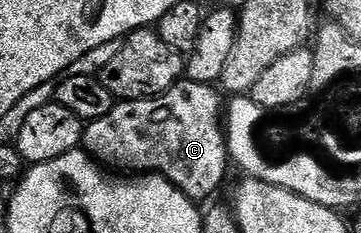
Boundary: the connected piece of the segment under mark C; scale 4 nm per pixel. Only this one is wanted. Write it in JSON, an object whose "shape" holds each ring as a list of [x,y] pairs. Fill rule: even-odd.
{"shape":[[[183,80],[154,98],[115,101],[108,116],[85,123],[82,146],[85,153],[107,167],[118,165],[126,172],[160,174],[195,204],[202,204],[221,188],[226,166],[231,165],[221,97],[217,85]]]}

